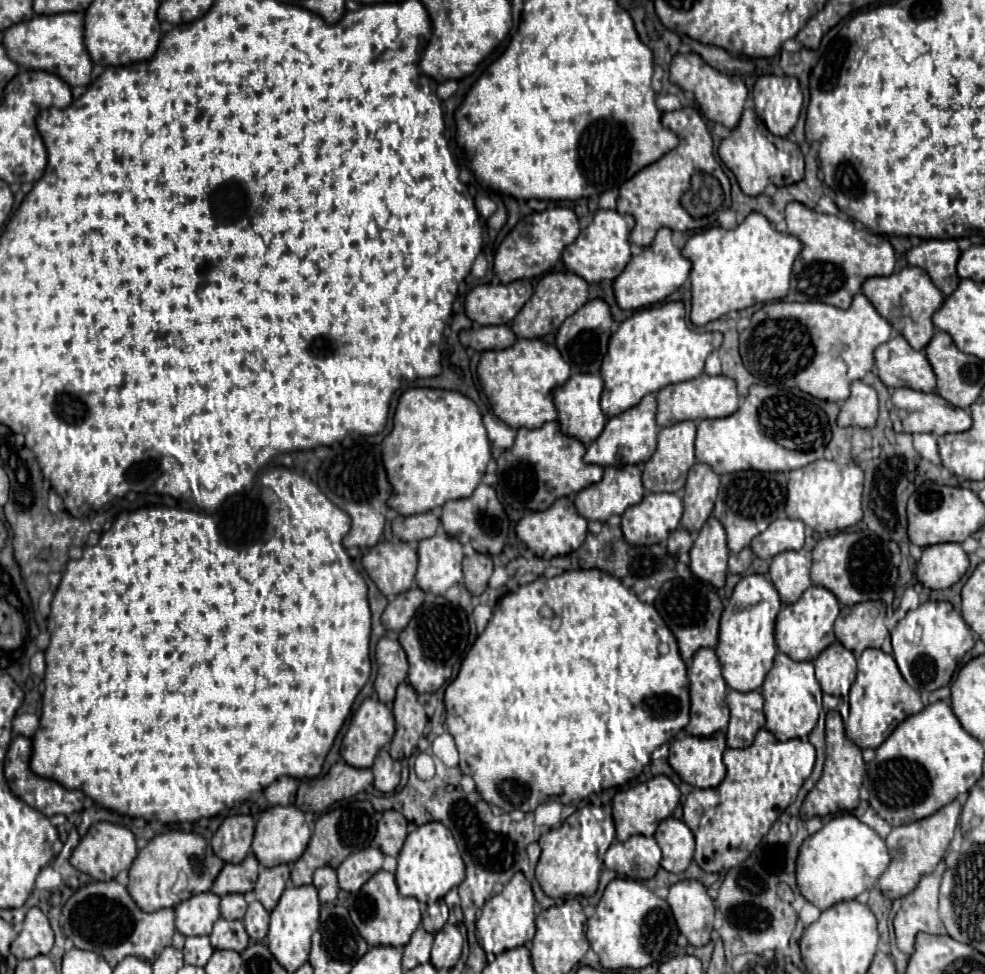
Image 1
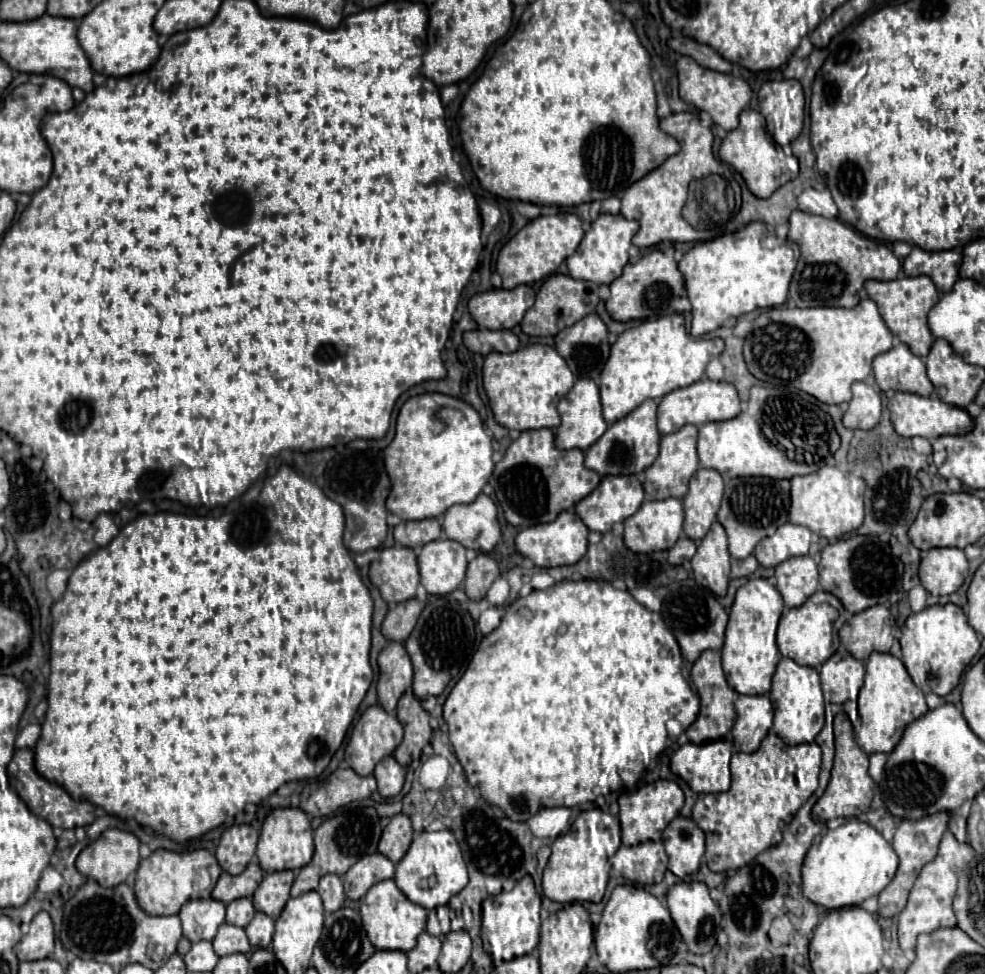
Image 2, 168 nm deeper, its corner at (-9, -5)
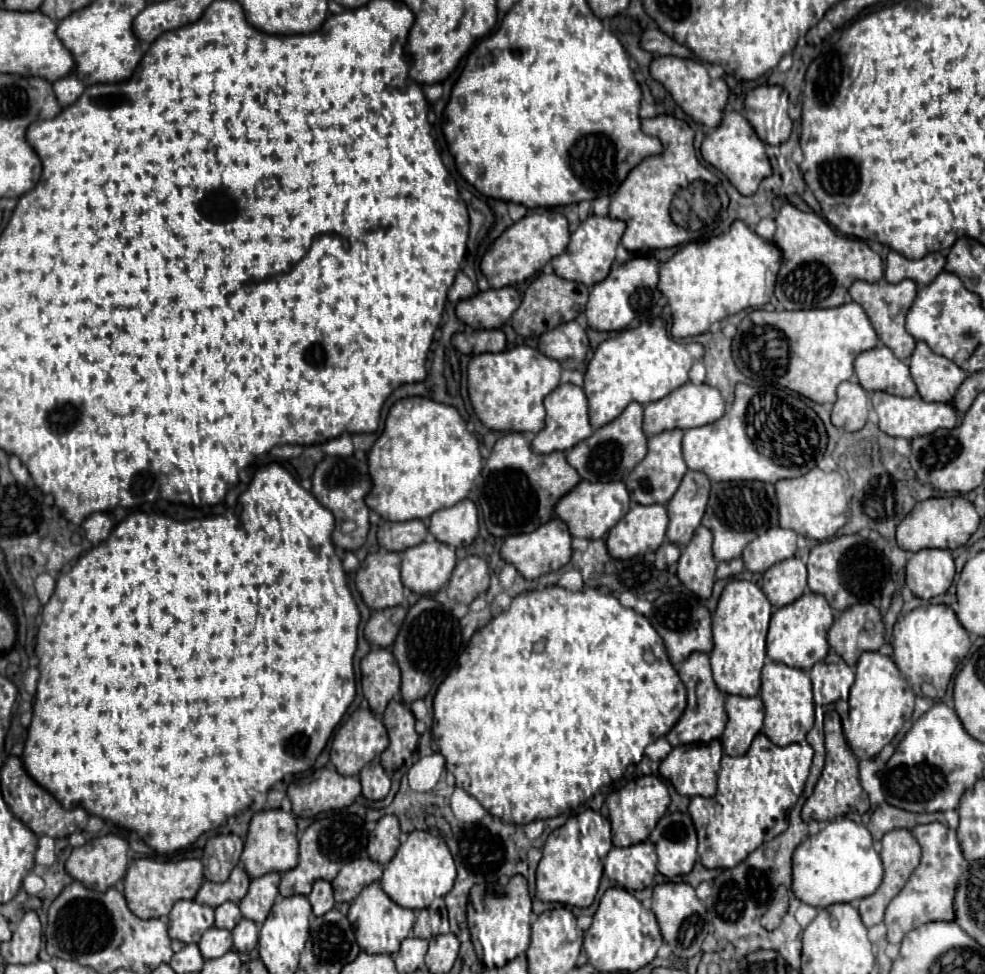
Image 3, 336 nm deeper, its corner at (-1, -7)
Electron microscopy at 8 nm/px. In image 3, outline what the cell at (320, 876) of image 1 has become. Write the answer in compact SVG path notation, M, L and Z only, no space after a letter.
M315 881L313 883L313 891L309 893L309 903L313 907L313 915L325 915L327 911L333 909L335 901L333 901L333 889L331 889L331 883L329 881Z

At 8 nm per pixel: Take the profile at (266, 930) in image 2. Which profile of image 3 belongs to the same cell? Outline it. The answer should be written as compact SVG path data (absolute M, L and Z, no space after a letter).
M241 919L237 923L237 927L231 931L233 935L233 947L239 951L239 953L249 953L257 947L257 941L259 941L259 925L249 921L249 919Z

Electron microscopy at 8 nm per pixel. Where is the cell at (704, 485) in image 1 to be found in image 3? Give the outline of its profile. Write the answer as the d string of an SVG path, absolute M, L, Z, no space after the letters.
M687 471L677 493L667 505L669 527L667 539L675 545L687 545L695 529L701 525L701 517L707 507L709 479L699 471Z

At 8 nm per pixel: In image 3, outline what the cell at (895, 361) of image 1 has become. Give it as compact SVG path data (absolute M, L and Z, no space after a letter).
M873 347L859 353L853 369L861 387L867 391L885 391L899 397L917 395L909 365L899 361L889 347Z

